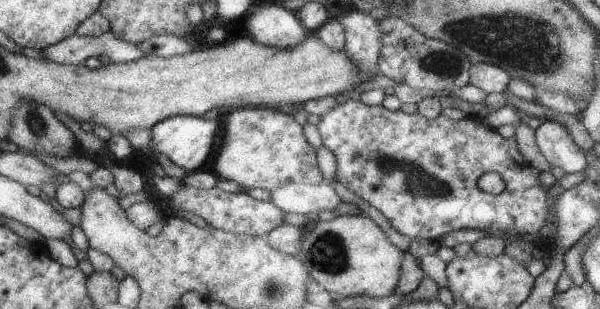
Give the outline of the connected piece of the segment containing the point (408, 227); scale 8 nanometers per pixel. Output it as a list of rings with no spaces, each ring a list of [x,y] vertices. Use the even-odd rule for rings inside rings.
[[[348,100],[342,104],[332,107],[326,114],[320,115],[320,122],[316,125],[317,131],[321,136],[321,144],[328,148],[335,156],[336,182],[347,188],[359,196],[363,201],[366,201],[370,206],[374,206],[378,212],[381,212],[390,222],[391,226],[400,234],[405,234],[408,238],[414,240],[422,238],[422,240],[432,240],[438,242],[440,236],[444,236],[446,232],[452,230],[482,230],[487,232],[490,237],[500,237],[502,234],[532,234],[538,233],[540,228],[544,228],[544,224],[548,222],[548,204],[546,204],[546,192],[548,188],[542,186],[538,181],[538,175],[541,173],[534,166],[531,166],[524,156],[516,147],[515,136],[503,138],[494,127],[485,125],[482,118],[474,116],[464,116],[460,120],[448,120],[442,113],[435,119],[427,119],[420,116],[417,112],[407,114],[402,111],[386,110],[382,105],[366,106],[357,100]],[[485,172],[497,172],[505,182],[503,191],[497,195],[486,193],[476,185],[476,180]]]

